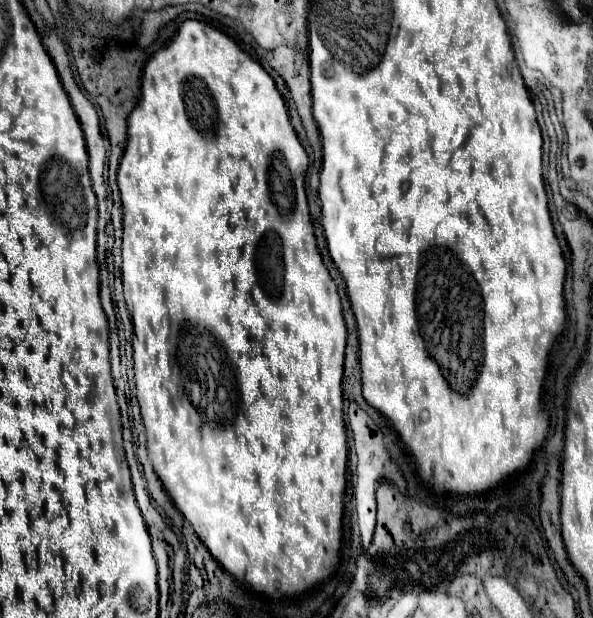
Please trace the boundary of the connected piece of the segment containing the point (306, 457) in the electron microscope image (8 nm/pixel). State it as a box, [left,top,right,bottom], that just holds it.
[118,19,348,596]

